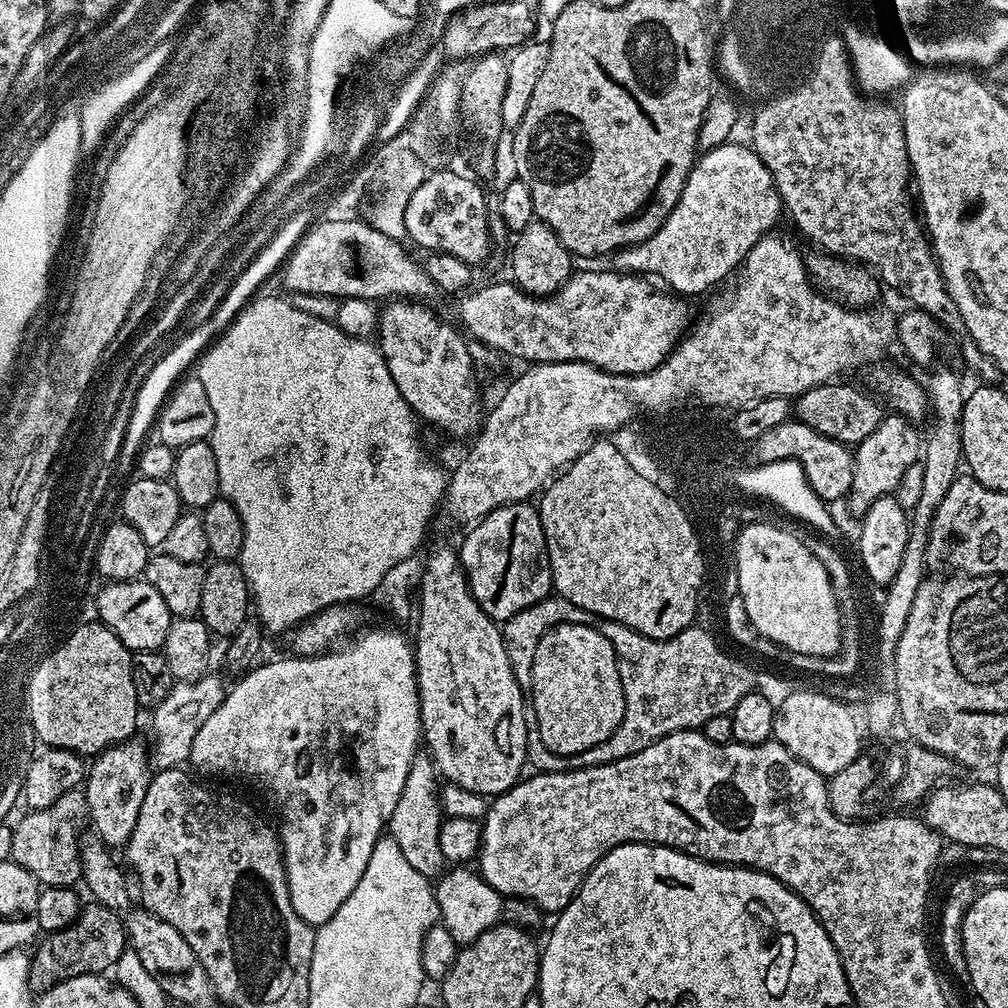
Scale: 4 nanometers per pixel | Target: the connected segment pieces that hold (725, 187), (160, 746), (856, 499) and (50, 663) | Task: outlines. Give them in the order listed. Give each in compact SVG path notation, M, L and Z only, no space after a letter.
M722 144L709 147L706 152L708 153L705 156L703 153L695 161L674 210L665 215L664 224L659 230L644 243L619 253L621 269L631 270L636 274L653 272L669 284L667 287L673 293L685 298L693 298L699 292L714 287L728 275L731 277L734 270L739 269L747 258L749 250L765 234L775 229L772 227L775 226L776 219L782 216L780 195L777 194L775 186L769 183L768 173L764 172L756 157L742 148L725 148Z
M205 674L197 680L185 680L173 683L170 694L151 713L152 732L156 741L150 744L150 764L153 769L178 768L188 760L194 744L194 734L202 730L202 722L222 706L226 695L226 683L220 676Z
M895 414L885 415L880 425L863 442L855 445L852 458L852 486L846 504L863 514L878 498L895 493L902 476L922 452L922 436L916 433L917 425Z
M91 622L86 628L72 636L60 652L43 664L32 689L26 693L26 716L32 720L32 728L42 745L49 749L68 749L92 758L105 748L125 739L136 728L138 705L134 694L132 677L132 653L115 634L99 622Z

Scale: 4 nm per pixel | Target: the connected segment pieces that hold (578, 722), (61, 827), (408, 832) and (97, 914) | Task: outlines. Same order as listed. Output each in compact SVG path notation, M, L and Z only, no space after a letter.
M564 623L551 625L548 631L544 632L542 638L536 643L534 652L533 669L531 671L531 689L530 689L530 708L534 710L532 718L536 738L543 742L547 753L556 756L573 756L574 754L584 753L596 745L600 745L617 729L621 724L622 715L625 713L625 692L622 690L621 676L618 674L617 658L614 654L614 648L610 645L610 640L598 631L595 625Z
M75 791L58 797L56 803L48 808L25 811L25 816L12 828L11 859L18 866L30 870L41 885L49 888L75 885L81 879L81 845L76 842L76 816L83 817L85 812L83 795Z
M418 756L414 759L411 770L407 774L406 786L403 787L398 805L395 806L387 826L388 834L398 842L399 850L406 862L428 879L441 875L446 866L444 855L438 844L442 811L437 796L438 785L436 786L435 782L437 778L435 765L429 757Z
M97 902L90 904L89 908L87 905L81 911L73 924L57 932L47 933L35 945L36 953L31 953L28 965L28 987L33 993L43 994L55 984L70 978L107 973L122 954L126 947L125 921L105 905Z

